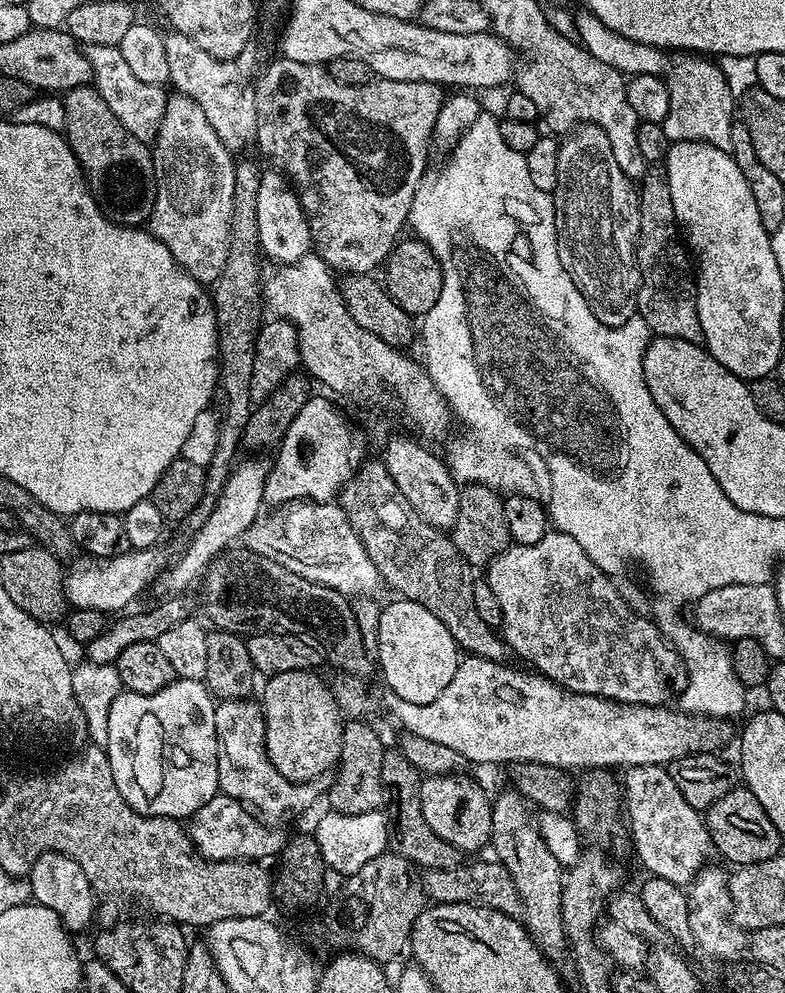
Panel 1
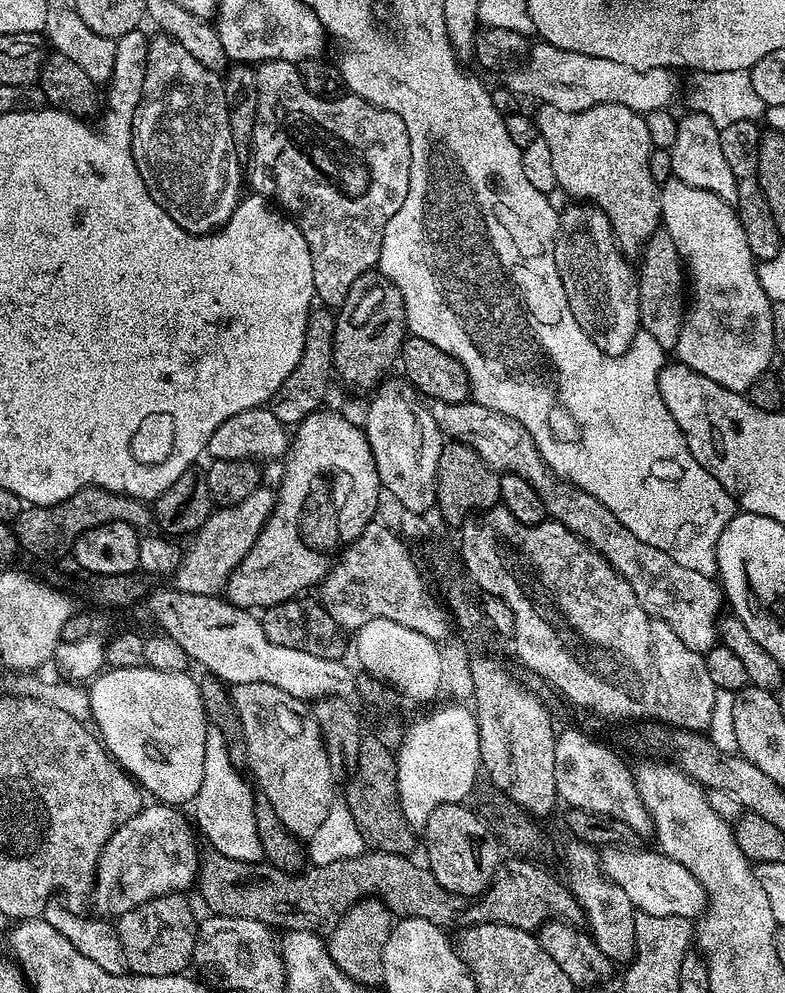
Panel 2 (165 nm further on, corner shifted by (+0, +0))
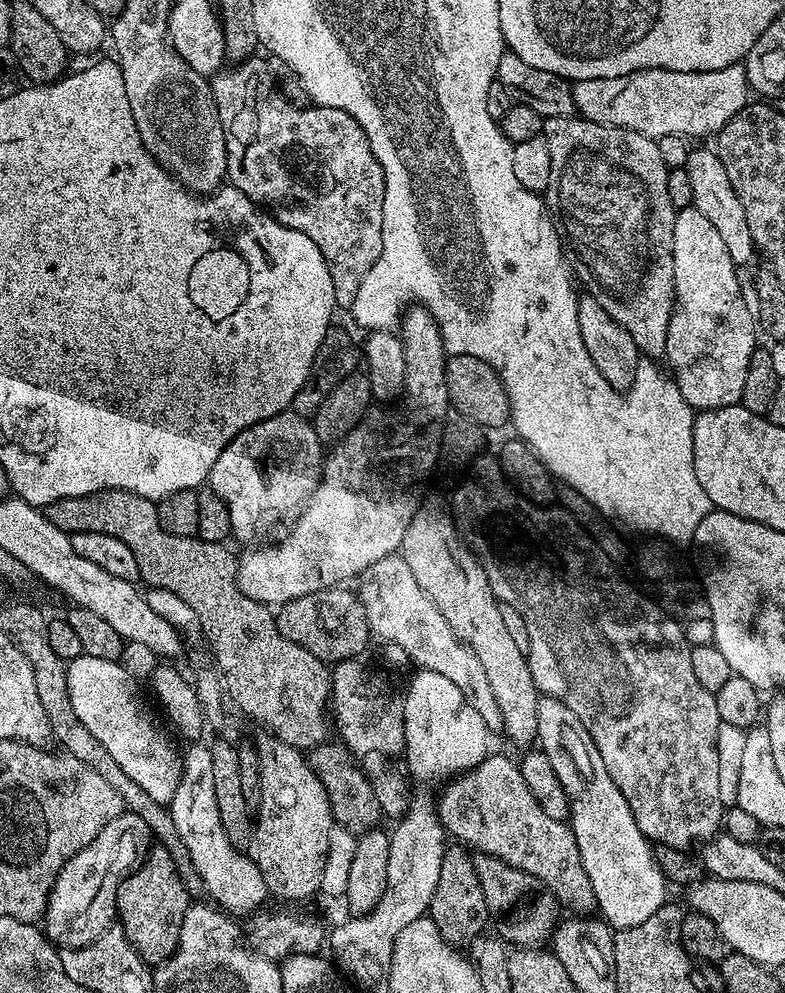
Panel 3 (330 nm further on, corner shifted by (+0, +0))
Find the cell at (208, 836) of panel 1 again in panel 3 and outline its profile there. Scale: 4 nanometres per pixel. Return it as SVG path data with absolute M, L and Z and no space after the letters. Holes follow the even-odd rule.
M125 810L110 822L106 822L106 826L102 826L102 830L98 834L98 838L94 838L94 842L90 842L90 846L78 850L78 854L74 854L57 874L42 917L44 935L60 948L81 948L92 944L107 928L113 927L114 921L117 919L116 891L121 879L133 867L134 861L137 859L136 851L139 848L147 849L149 844L148 827L146 822L142 822L142 818L138 818L138 814Z

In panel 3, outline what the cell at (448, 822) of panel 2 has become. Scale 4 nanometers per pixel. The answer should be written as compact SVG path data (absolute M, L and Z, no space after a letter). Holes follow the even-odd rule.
M464 846L445 847L442 871L438 873L438 886L434 886L434 898L428 907L433 922L438 926L447 944L461 946L475 941L481 935L484 923L490 920L486 898L475 873L472 856ZM456 847L456 848L452 848ZM477 935L477 936L476 936ZM476 936L476 937L475 937Z

